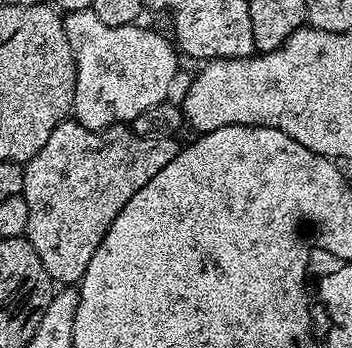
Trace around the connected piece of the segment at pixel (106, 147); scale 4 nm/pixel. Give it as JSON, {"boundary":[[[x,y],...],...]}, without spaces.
{"boundary":[[[66,119],[46,139],[46,147],[38,151],[24,165],[24,192],[26,207],[30,210],[30,223],[26,239],[38,251],[42,267],[51,275],[53,282],[60,287],[75,286],[86,275],[90,255],[98,251],[98,243],[110,231],[110,223],[118,219],[118,211],[178,155],[181,146],[176,137],[166,139],[142,139],[127,124],[112,125],[108,129],[87,129],[75,119]]]}

